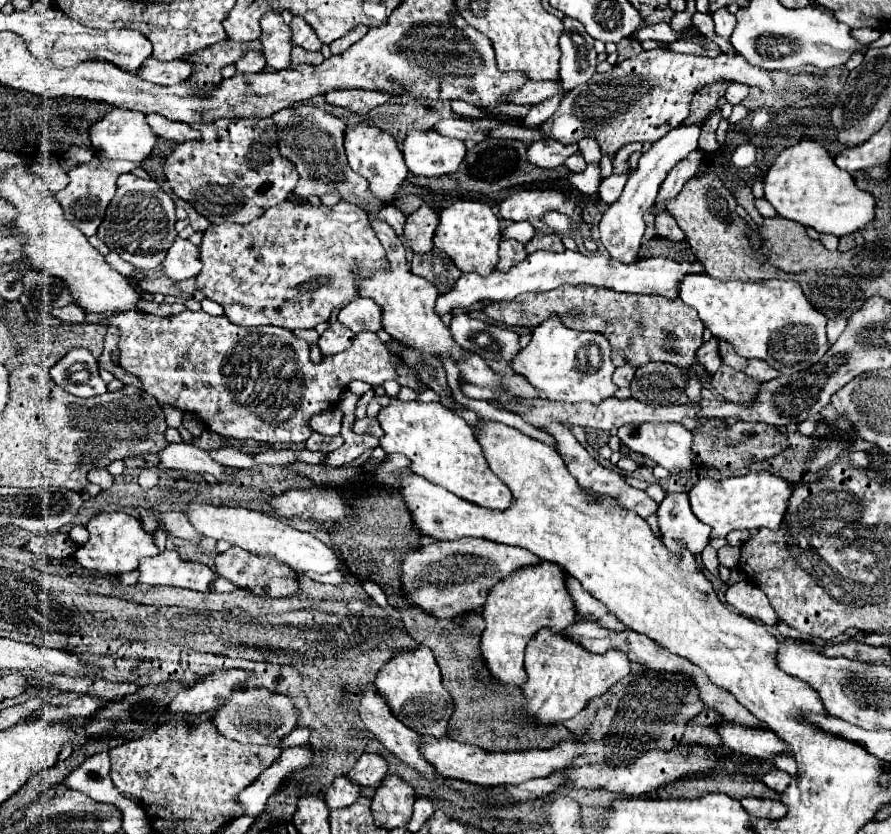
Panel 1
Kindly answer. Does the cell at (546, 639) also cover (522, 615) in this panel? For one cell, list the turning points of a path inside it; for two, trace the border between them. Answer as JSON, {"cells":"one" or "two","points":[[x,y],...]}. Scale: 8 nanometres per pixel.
{"cells":"two","points":[[520,689],[527,681],[524,659],[528,643],[544,627],[551,627],[559,633],[563,632]]}

